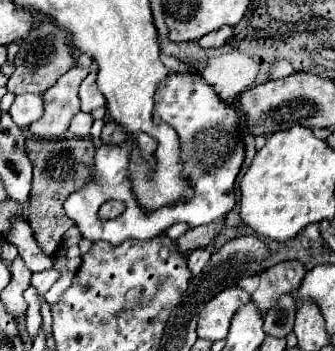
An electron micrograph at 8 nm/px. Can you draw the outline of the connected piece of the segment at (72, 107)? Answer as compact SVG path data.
M75 66L51 86L45 98L45 114L29 126L37 138L59 138L67 132L71 118L79 112L79 84L87 78L89 68Z

